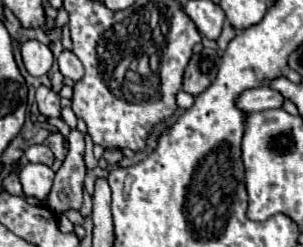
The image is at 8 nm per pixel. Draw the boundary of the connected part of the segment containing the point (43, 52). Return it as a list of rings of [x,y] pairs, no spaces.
[[[27,41],[23,43],[21,47],[21,55],[23,55],[23,63],[25,63],[25,69],[29,71],[29,75],[33,77],[43,77],[49,73],[51,65],[53,65],[53,53],[51,49],[41,43],[41,41]]]

